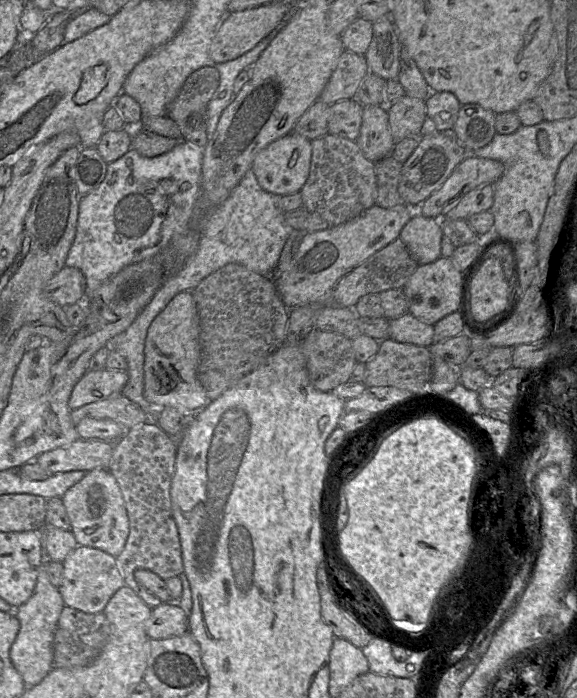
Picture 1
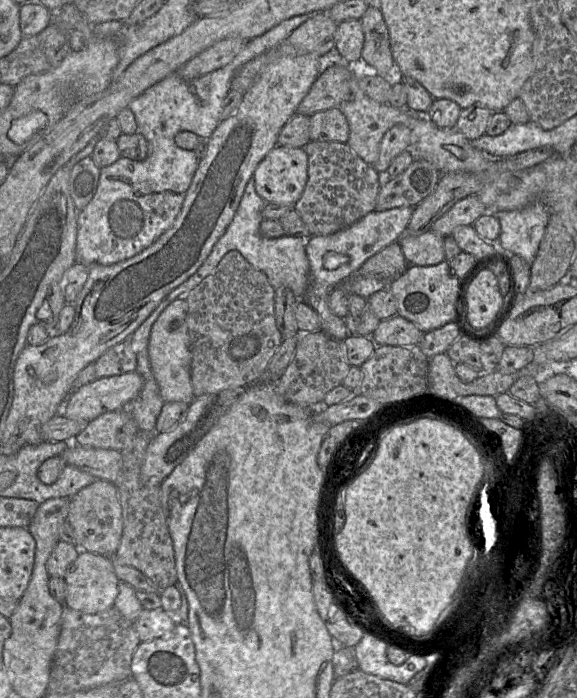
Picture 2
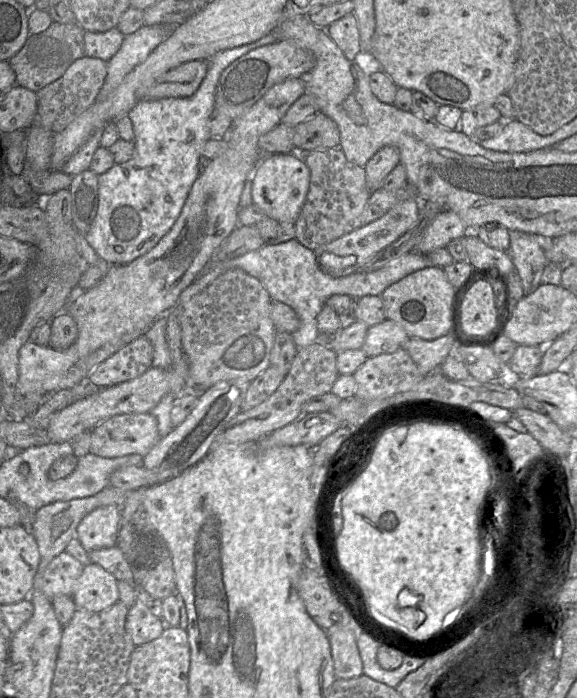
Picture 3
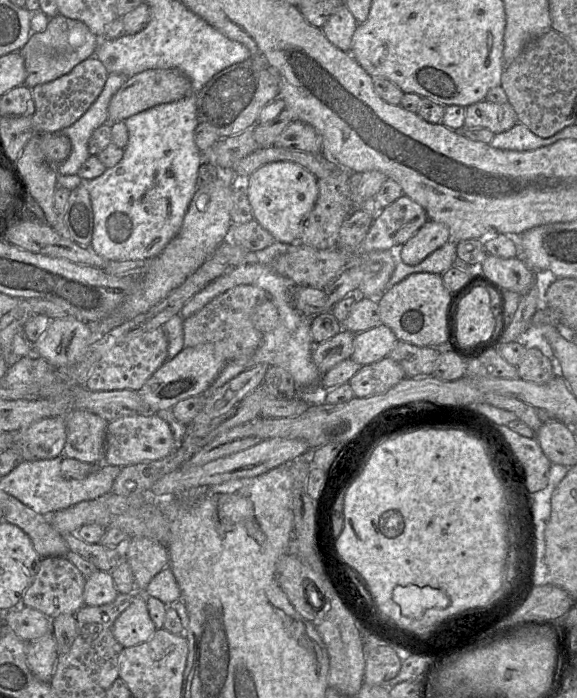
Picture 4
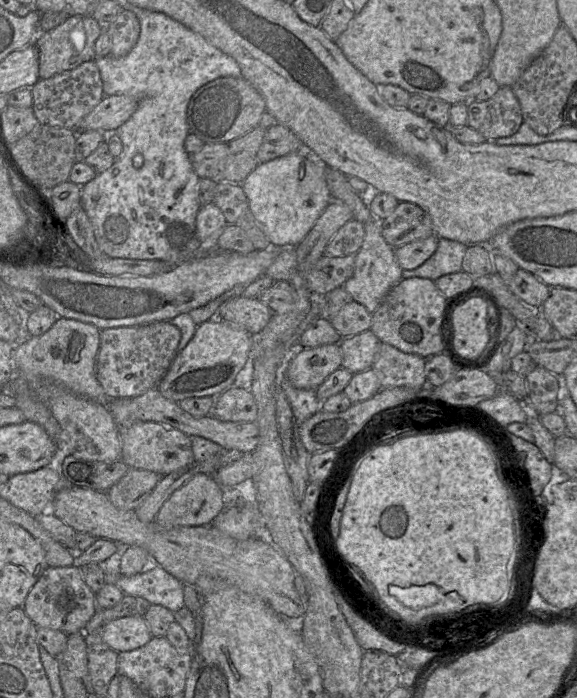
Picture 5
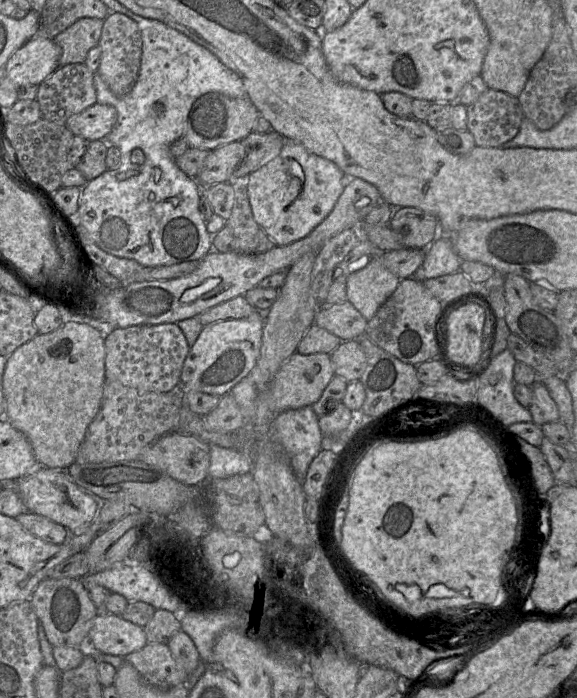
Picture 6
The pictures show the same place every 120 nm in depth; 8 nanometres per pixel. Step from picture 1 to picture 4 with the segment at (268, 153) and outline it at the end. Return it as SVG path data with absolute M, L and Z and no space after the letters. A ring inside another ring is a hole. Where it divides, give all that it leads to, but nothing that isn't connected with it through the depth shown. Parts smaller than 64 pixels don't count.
M277 161L258 168L245 180L245 191L254 219L276 240L284 244L299 243L304 223L319 195L318 178L291 161Z

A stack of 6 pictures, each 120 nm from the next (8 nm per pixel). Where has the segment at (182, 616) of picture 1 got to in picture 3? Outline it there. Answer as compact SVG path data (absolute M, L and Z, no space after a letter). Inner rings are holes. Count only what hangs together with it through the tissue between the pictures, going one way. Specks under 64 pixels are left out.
M139 597L130 607L125 624L135 646L157 639L166 626L163 619L155 616Z

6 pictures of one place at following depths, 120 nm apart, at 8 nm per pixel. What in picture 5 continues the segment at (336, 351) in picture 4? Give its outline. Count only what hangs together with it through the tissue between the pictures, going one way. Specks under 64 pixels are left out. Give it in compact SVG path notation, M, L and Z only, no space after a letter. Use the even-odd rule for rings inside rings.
M339 344L298 348L285 364L285 377L296 388L316 390L328 376L342 367Z

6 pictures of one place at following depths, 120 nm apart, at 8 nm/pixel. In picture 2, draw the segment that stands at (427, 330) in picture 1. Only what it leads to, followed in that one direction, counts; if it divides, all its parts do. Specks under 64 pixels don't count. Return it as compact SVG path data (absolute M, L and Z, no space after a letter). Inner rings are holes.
M395 315L381 320L370 337L376 346L416 346L424 334L415 323Z

